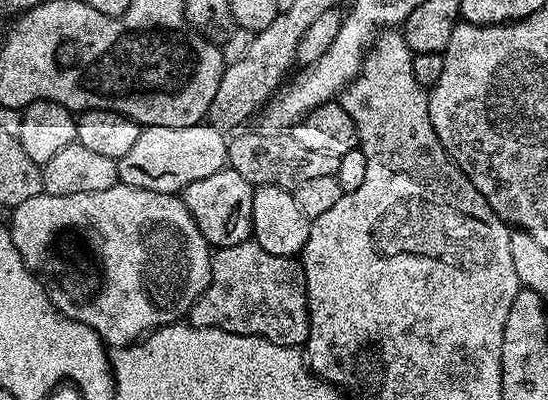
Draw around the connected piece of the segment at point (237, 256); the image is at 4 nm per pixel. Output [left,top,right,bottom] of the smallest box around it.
[189,241,309,348]

